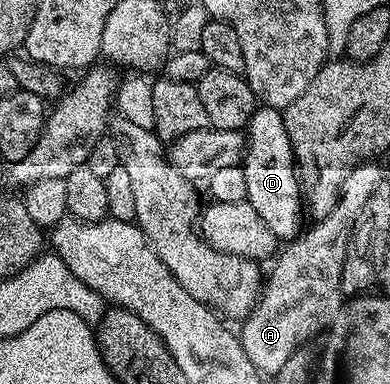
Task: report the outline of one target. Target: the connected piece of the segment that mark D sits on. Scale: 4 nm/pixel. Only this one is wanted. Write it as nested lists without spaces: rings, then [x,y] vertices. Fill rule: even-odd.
[[[259,106],[248,124],[248,142],[241,167],[247,181],[246,198],[279,240],[298,238],[304,230],[302,223],[302,187],[294,168],[296,152],[286,132],[286,120],[277,107]]]

